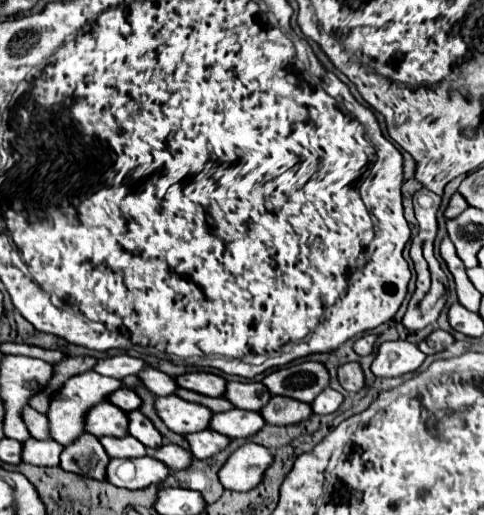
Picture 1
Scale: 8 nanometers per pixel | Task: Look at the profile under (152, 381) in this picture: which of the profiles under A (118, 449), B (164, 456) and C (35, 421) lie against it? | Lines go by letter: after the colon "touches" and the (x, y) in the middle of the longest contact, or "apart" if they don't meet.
A: apart
B: apart
C: apart

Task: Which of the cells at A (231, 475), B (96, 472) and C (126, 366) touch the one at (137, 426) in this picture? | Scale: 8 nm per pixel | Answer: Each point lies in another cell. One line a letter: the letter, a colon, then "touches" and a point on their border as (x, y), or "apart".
A: apart
B: apart
C: apart

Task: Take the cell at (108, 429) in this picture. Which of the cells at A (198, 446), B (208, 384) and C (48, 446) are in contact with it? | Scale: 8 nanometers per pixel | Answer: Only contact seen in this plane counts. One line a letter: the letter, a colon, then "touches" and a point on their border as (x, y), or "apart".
A: apart
B: apart
C: apart

